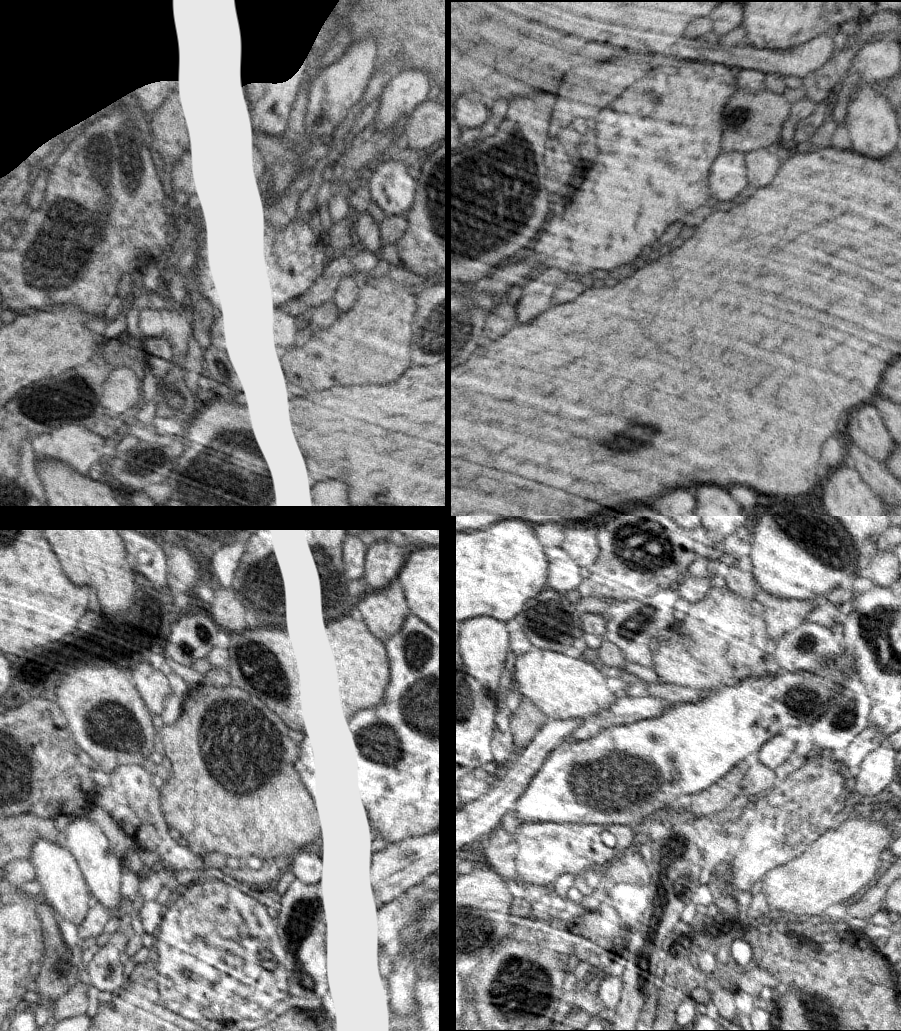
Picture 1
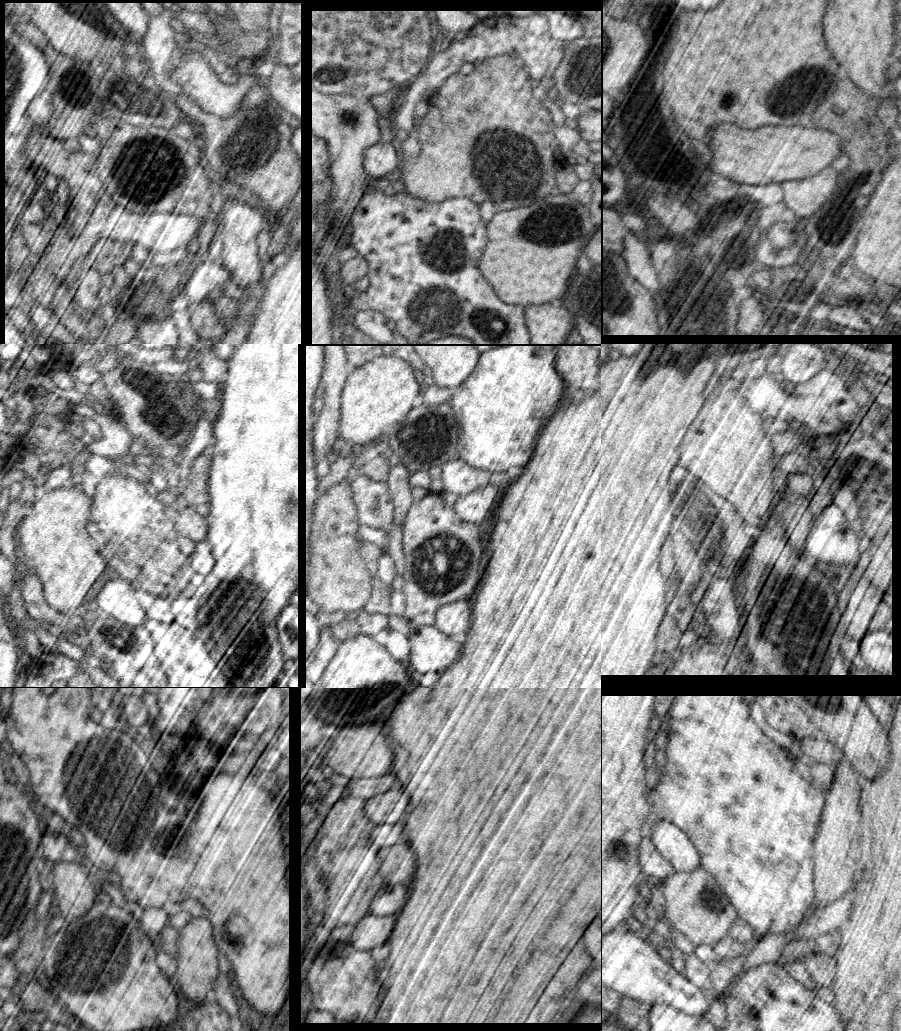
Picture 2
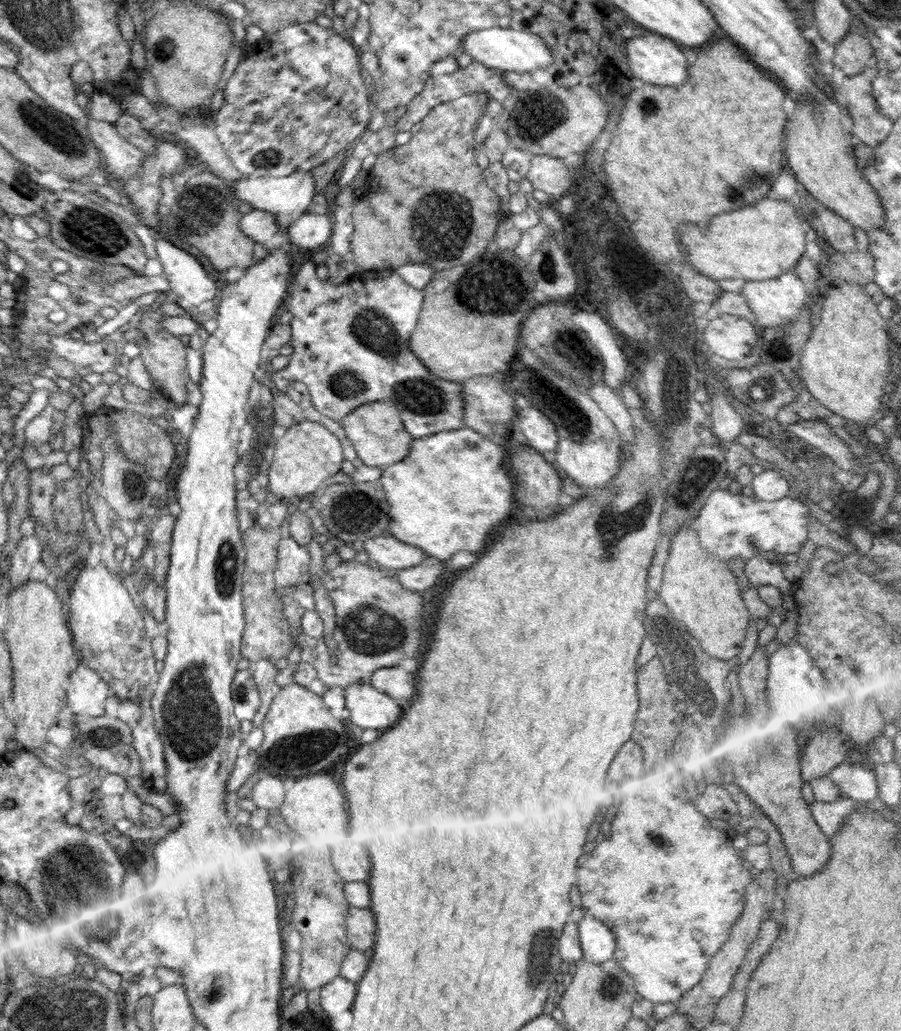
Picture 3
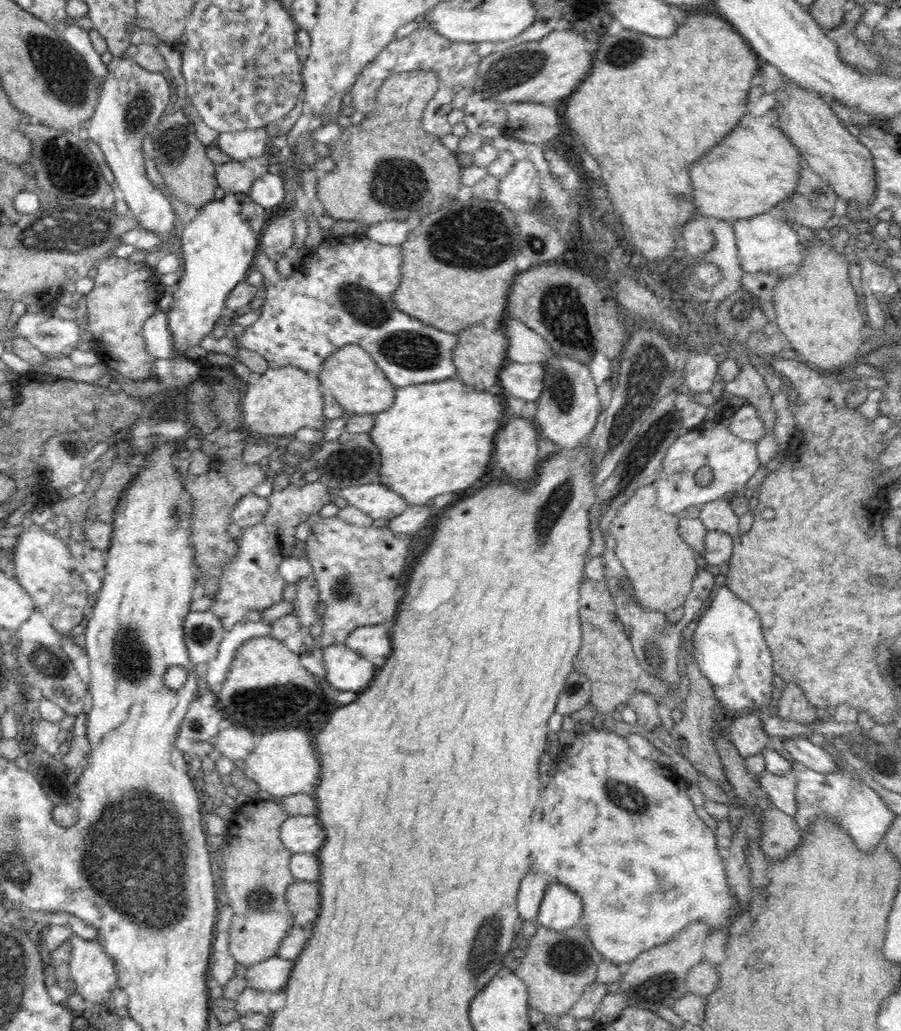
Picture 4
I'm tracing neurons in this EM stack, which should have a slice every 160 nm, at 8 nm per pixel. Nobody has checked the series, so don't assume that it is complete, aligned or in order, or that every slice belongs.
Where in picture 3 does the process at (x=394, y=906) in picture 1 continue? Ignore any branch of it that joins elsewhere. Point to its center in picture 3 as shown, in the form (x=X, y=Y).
(x=261, y=226)

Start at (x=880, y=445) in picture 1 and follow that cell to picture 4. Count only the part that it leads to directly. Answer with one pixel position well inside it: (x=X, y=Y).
(x=302, y=835)

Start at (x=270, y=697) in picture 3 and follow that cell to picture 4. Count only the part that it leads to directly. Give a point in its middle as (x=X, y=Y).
(x=252, y=584)

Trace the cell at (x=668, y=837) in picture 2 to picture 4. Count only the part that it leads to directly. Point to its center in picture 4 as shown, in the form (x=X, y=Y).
(x=560, y=909)

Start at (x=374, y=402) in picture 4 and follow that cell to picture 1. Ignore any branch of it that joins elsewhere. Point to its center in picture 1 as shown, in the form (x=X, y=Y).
(x=484, y=642)

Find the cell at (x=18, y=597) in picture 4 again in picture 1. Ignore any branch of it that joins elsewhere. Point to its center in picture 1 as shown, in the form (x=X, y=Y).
(x=875, y=773)

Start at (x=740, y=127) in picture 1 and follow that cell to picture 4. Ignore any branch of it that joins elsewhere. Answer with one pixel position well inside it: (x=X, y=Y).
(x=559, y=964)

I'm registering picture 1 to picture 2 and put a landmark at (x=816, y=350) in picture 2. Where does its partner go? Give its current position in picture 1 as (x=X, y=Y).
(x=199, y=321)

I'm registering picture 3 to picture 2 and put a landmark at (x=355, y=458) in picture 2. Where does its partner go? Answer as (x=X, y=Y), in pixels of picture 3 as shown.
(x=274, y=523)

